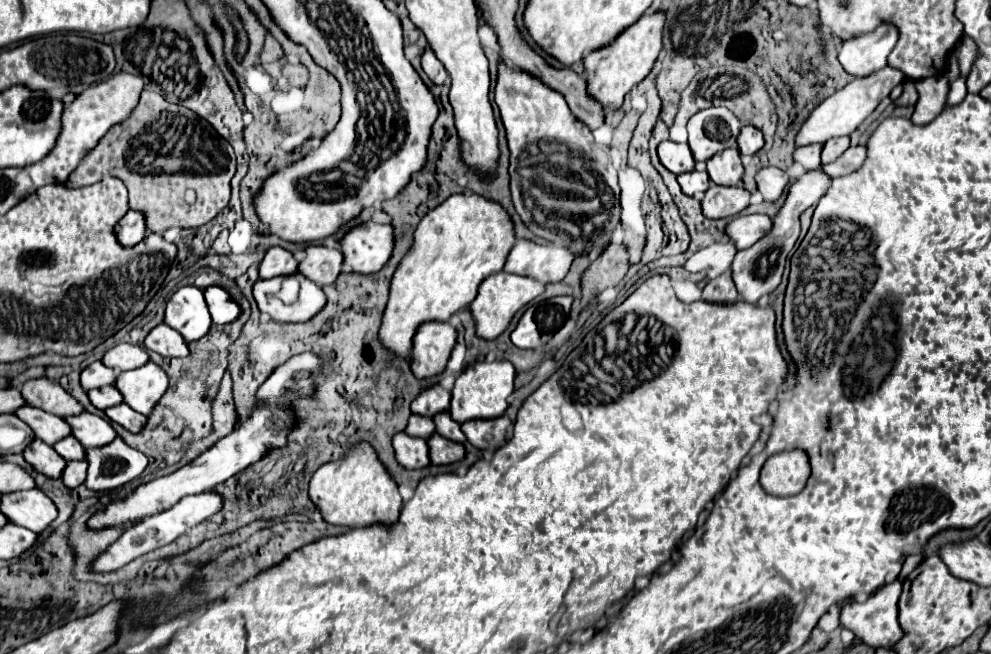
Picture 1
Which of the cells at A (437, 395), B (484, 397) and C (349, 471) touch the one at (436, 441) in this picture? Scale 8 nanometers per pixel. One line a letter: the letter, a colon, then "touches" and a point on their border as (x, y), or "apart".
A: apart
B: apart
C: apart

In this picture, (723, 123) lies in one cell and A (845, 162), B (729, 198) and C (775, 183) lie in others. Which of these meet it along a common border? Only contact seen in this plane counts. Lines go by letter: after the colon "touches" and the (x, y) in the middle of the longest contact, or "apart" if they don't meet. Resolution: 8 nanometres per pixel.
A: apart
B: apart
C: apart

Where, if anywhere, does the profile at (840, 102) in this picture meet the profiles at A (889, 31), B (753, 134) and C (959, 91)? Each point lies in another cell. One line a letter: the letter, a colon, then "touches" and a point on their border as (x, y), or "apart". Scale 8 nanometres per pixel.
A: touches (871, 72)
B: apart
C: apart

